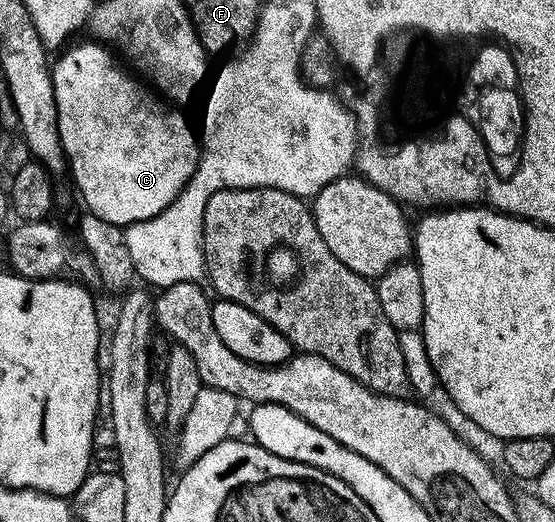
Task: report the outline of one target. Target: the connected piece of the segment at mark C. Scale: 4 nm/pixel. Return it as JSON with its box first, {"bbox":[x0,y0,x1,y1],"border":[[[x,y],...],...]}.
{"bbox":[51,39,201,227],"border":[[[87,39],[84,45],[73,45],[58,54],[59,62],[54,62],[51,82],[55,88],[63,153],[67,158],[69,174],[75,179],[75,185],[87,204],[86,212],[106,223],[122,227],[153,219],[165,207],[169,207],[173,199],[177,199],[197,167],[201,141],[196,126],[194,129],[187,122],[183,114],[186,112],[164,103],[154,92],[146,93],[108,46],[91,39]]]}

